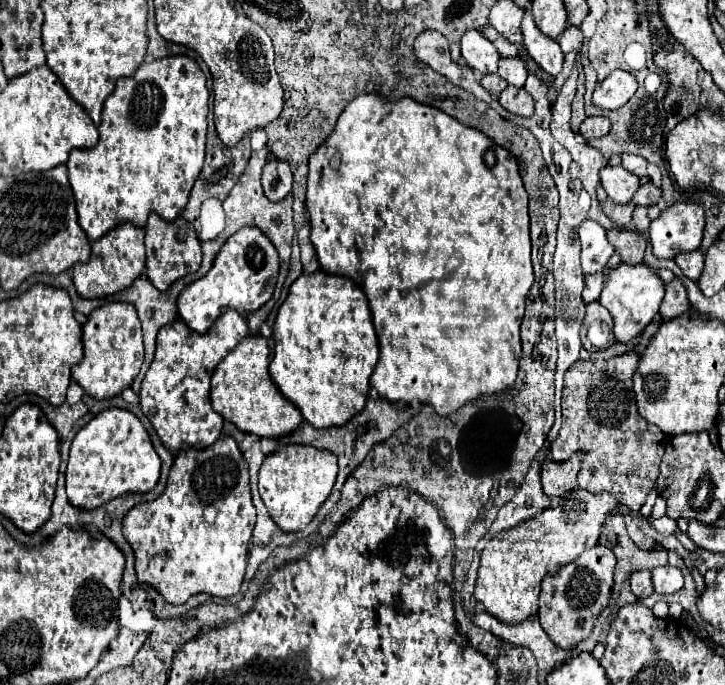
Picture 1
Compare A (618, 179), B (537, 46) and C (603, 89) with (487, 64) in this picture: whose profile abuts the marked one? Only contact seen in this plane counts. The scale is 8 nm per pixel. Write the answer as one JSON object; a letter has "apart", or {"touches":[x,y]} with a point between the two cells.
{"A":"apart","B":"apart","C":"apart"}

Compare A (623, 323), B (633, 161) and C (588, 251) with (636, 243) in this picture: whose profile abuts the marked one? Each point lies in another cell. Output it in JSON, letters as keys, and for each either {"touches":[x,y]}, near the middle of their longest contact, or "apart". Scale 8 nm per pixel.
{"A":{"touches":[632,265]},"B":"apart","C":{"touches":[609,242]}}

